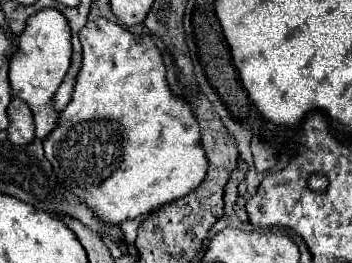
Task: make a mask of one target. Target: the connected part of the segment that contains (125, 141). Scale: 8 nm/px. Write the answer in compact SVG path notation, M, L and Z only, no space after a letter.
M93 18L79 32L79 40L83 44L81 68L75 78L71 102L59 112L55 130L43 140L45 158L51 162L63 188L83 200L97 220L117 226L195 190L205 178L207 158L201 148L199 124L187 102L171 94L161 52L151 36L139 38L117 22Z

